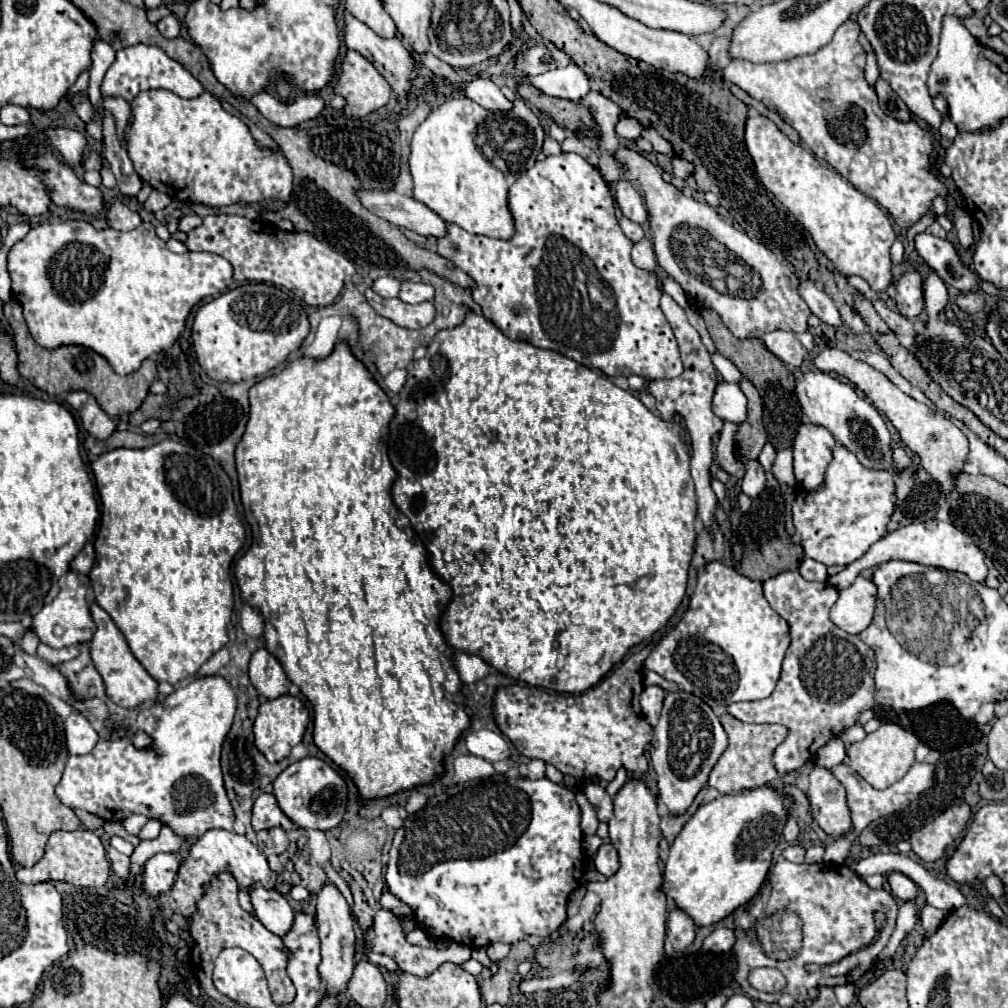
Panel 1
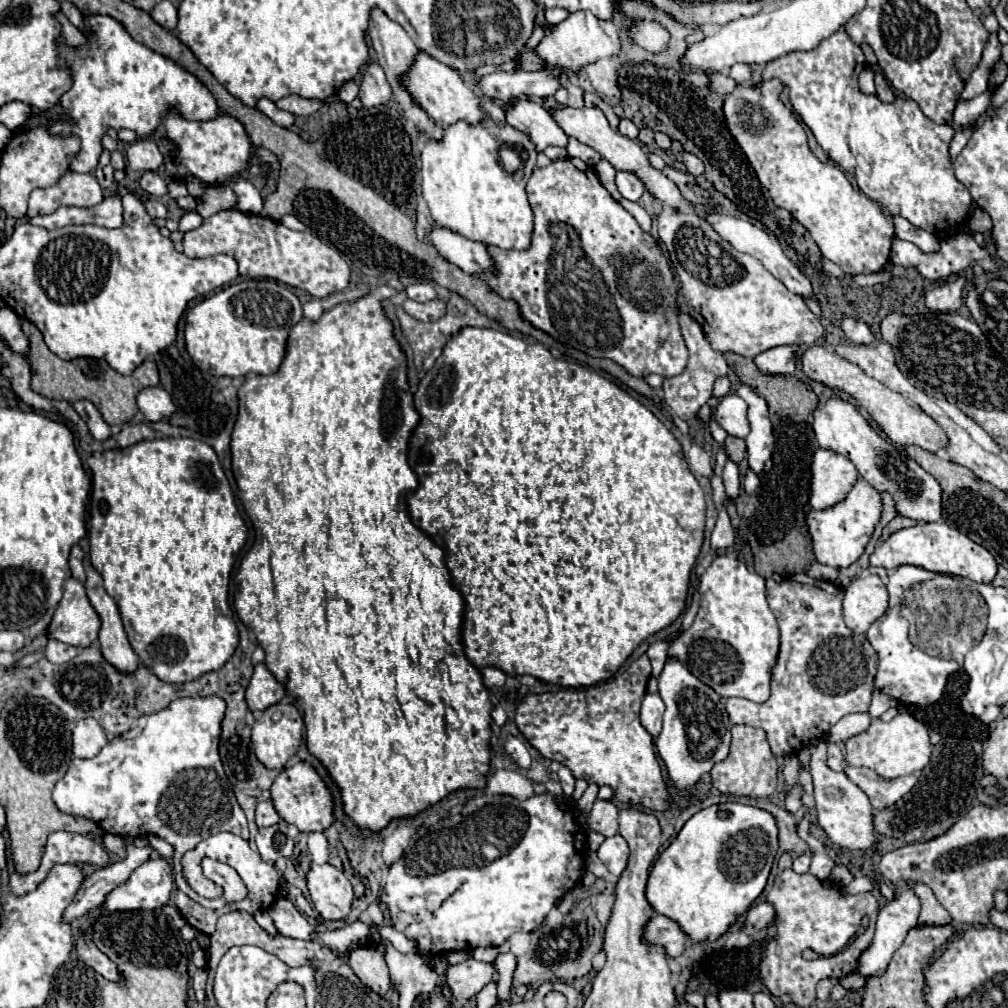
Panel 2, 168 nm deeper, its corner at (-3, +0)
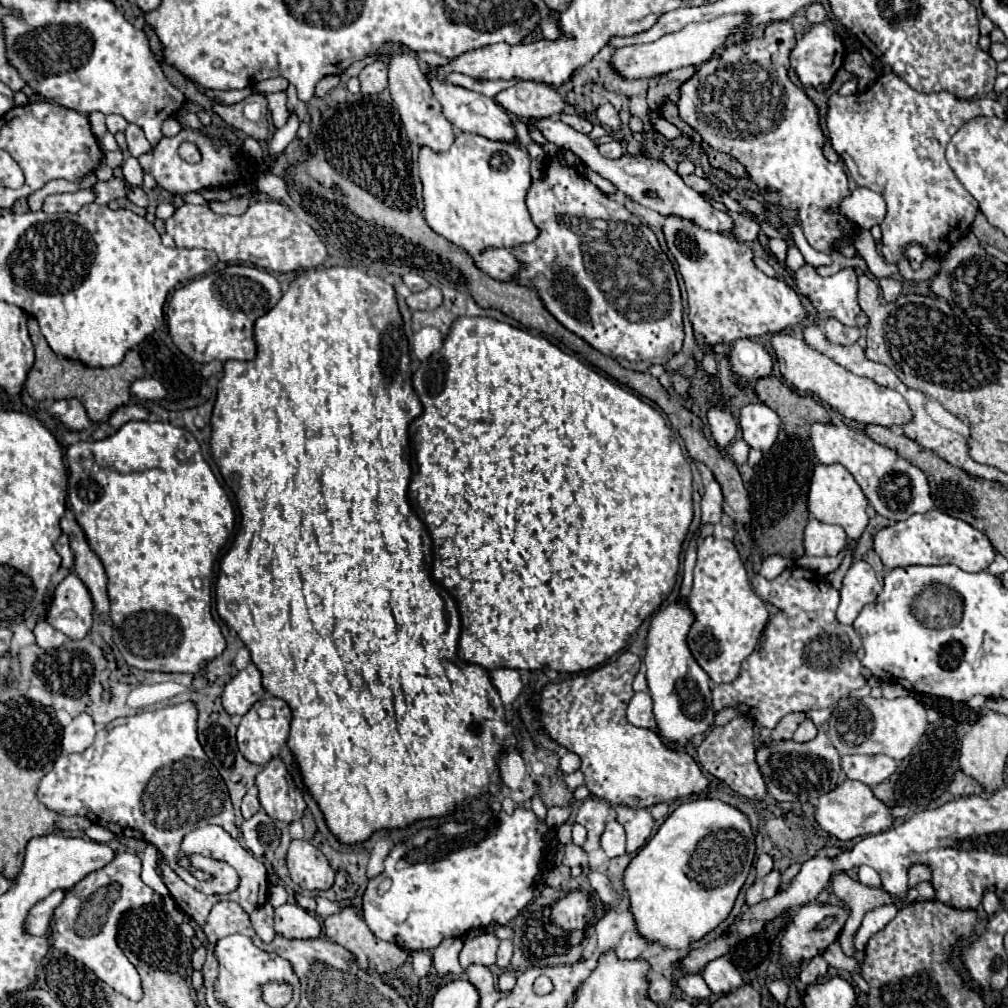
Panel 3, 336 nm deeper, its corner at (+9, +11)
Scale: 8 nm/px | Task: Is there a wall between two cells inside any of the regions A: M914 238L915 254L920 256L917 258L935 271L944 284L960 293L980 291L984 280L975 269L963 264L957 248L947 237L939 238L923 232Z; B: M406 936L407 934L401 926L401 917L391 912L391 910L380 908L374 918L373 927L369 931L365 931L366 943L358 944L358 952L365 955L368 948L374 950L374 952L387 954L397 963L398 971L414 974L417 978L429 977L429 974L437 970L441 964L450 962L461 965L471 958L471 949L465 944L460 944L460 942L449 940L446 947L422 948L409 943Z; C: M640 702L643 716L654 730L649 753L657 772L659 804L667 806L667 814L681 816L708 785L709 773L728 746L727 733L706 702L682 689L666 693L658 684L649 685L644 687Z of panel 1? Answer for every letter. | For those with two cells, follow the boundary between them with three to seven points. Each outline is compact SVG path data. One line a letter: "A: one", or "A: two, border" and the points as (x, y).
A: one
B: one
C: two, border (666, 693), (658, 720), (653, 727)

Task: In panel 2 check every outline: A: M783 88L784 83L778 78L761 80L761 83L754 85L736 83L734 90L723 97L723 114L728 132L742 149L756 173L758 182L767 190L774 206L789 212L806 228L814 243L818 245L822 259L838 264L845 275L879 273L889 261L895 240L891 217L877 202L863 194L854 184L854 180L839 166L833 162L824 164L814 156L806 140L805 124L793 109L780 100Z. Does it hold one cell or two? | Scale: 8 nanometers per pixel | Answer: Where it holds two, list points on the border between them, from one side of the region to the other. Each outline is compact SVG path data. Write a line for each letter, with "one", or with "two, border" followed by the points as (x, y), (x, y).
A: one

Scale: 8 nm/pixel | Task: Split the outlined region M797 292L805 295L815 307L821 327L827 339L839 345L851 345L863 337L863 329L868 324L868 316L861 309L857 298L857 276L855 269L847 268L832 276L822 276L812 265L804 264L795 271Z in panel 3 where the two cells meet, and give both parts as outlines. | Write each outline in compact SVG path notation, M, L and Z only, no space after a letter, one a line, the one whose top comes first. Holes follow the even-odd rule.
M804 264L801 269L795 271L795 283L797 292L805 295L812 305L815 307L820 321L831 318L838 319L844 325L866 328L868 324L868 316L861 309L857 298L857 276L855 269L847 268L838 271L832 276L822 276L816 272L816 268L812 265Z
M835 318L823 321L821 327L827 339L839 345L851 345L863 337L863 329L844 325Z

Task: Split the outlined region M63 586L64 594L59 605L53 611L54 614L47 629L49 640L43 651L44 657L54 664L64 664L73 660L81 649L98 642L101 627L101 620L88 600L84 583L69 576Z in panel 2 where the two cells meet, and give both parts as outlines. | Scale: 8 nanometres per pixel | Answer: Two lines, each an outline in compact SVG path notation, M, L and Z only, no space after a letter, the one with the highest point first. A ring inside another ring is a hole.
M71 576L63 585L63 596L53 611L47 637L84 649L98 642L101 620L90 604L84 583Z
M49 638L43 654L49 662L54 664L64 664L70 660L73 660L80 651L81 649L64 644L64 642L60 642L60 640Z

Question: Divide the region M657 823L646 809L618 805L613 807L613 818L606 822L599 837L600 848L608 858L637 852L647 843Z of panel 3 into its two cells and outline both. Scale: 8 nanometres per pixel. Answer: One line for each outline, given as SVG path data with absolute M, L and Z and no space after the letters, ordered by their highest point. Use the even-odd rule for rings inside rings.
M618 805L613 807L613 818L625 829L625 852L629 854L641 849L656 831L657 823L646 809Z
M611 818L599 837L600 848L608 858L616 858L625 854L626 836L624 827Z

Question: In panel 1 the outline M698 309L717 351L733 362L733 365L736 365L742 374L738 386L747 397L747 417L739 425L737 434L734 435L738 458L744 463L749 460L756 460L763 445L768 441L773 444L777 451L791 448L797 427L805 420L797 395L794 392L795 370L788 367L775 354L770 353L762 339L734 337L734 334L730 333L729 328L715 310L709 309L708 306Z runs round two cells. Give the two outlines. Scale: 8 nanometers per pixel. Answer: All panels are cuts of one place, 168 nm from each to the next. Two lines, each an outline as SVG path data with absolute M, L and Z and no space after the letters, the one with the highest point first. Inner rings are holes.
M708 306L698 309L717 351L733 362L733 365L736 365L737 369L741 371L742 377L750 380L758 394L761 395L763 404L762 420L766 428L768 441L773 444L777 451L783 448L791 448L797 433L797 427L805 420L797 395L794 392L795 370L788 367L775 354L770 353L762 339L757 337L746 339L734 337L734 334L730 333L729 328L715 310L709 309Z
M745 377L739 379L738 386L747 397L747 417L739 425L739 430L734 435L734 443L738 458L747 463L749 460L756 460L759 457L763 445L768 442L768 435L762 420L761 395Z

